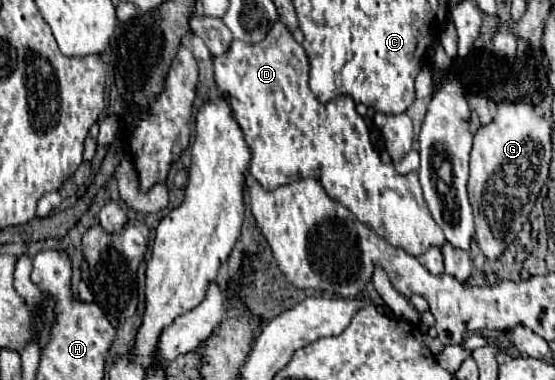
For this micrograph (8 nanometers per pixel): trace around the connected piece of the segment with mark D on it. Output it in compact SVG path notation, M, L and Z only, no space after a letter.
M275 22L269 34L255 44L245 44L233 40L223 56L213 58L217 88L229 98L235 120L245 132L245 140L251 148L251 168L249 174L265 188L275 190L289 182L301 178L315 178L321 182L325 192L351 210L359 222L367 224L377 236L385 238L389 244L407 250L413 256L423 254L429 246L445 246L443 230L437 226L429 208L425 206L421 184L417 172L401 176L395 172L393 164L383 164L379 152L369 140L369 128L365 120L357 114L355 102L349 96L339 96L327 104L317 102L307 82L307 54L301 44L297 44L283 22Z

